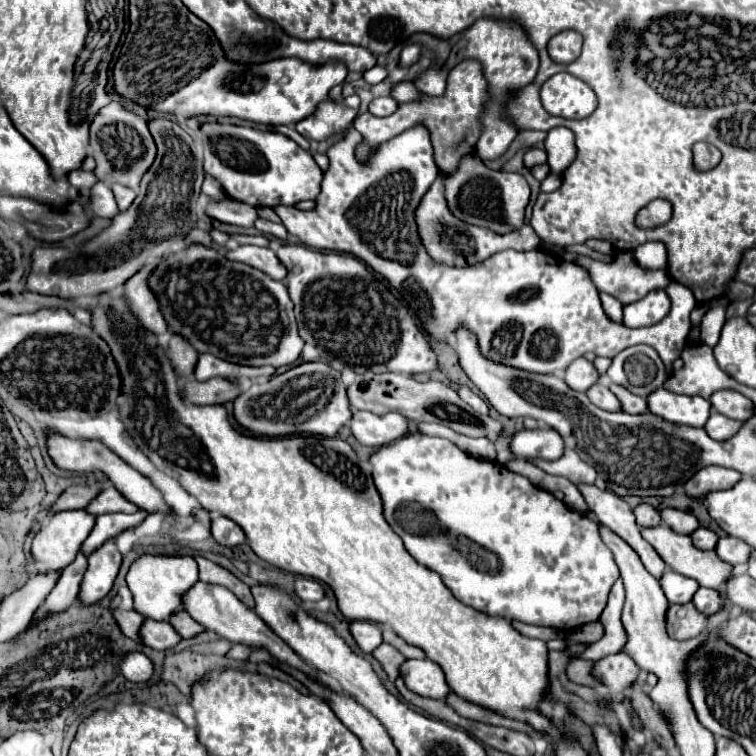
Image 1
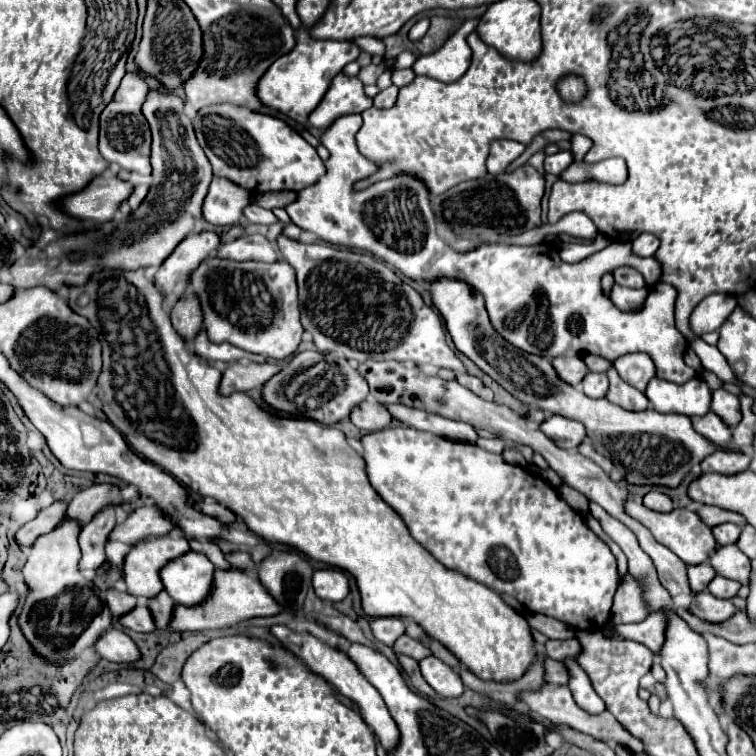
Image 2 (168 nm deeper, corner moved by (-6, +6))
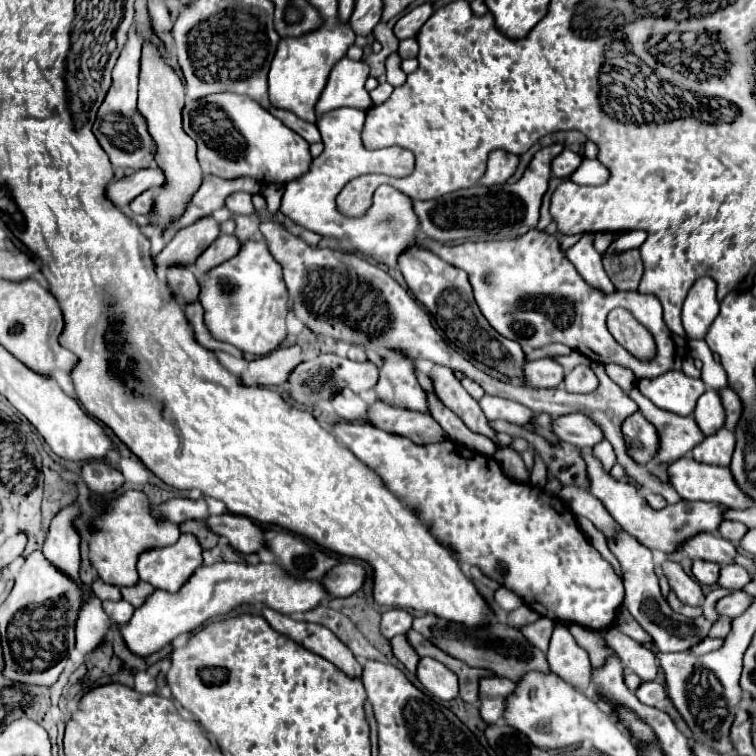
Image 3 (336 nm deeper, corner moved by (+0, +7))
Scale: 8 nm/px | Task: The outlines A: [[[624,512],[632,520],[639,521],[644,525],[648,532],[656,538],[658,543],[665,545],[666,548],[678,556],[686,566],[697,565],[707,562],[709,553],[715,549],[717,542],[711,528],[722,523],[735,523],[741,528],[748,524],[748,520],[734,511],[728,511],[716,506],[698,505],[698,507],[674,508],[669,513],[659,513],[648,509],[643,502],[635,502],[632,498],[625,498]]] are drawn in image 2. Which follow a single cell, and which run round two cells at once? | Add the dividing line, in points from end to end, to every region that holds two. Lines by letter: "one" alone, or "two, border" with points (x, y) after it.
A: two, border (696, 507), (698, 515), (711, 527)

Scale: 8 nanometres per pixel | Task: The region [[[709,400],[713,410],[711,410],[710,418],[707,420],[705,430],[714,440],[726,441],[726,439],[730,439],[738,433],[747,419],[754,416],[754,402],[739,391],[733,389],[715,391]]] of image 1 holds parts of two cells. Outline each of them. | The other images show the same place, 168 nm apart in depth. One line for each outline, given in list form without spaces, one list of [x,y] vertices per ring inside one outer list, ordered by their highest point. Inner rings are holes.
[[[733,389],[715,391],[709,400],[713,410],[726,417],[746,422],[754,416],[754,402],[739,391]]]
[[[711,410],[710,418],[705,425],[705,430],[712,439],[726,441],[726,439],[730,439],[730,437],[738,433],[738,430],[742,428],[744,422],[718,414],[716,410]]]

